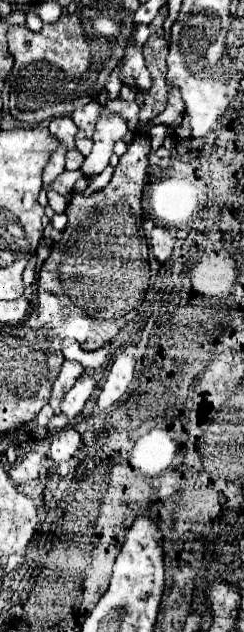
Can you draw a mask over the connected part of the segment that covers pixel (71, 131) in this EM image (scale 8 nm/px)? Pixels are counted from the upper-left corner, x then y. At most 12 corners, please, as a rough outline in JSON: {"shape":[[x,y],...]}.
{"shape":[[71,116],[53,118],[49,130],[67,150],[79,128]]}

